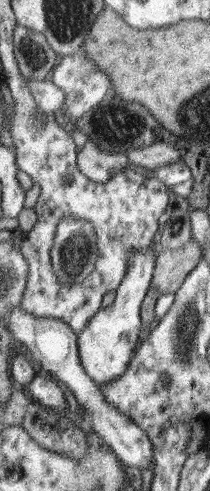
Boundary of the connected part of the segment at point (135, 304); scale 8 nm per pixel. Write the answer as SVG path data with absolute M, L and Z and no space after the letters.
M139 248L129 252L129 269L124 281L117 287L116 298L111 305L101 308L99 313L89 319L85 330L77 335L78 352L81 365L87 375L97 383L111 383L119 379L135 355L135 347L141 329L141 302L152 287L152 275L156 267L155 249Z

